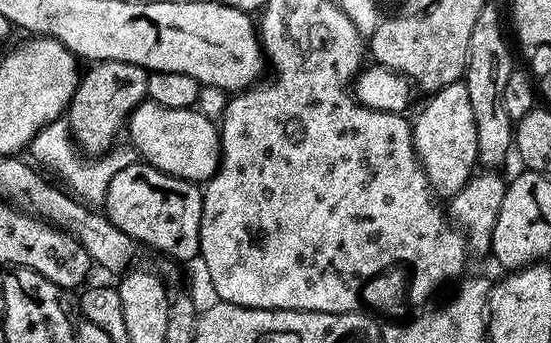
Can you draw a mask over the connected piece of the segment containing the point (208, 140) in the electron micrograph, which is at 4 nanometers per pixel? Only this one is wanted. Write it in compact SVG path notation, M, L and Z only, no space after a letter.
M146 99L130 113L127 137L128 133L133 140L132 148L136 156L144 164L154 165L167 175L184 181L204 183L217 174L221 162L221 135L215 122L207 119L207 115L203 115L196 107L191 109L163 107Z

